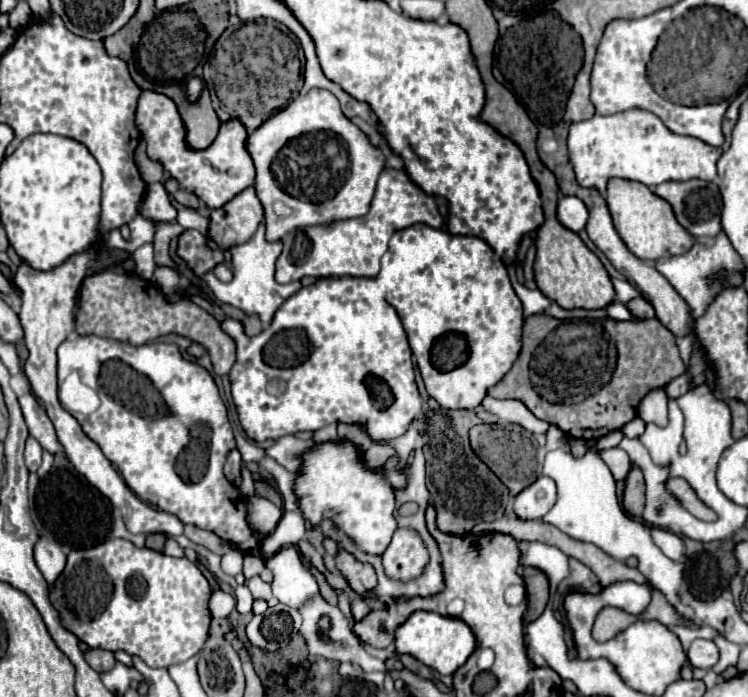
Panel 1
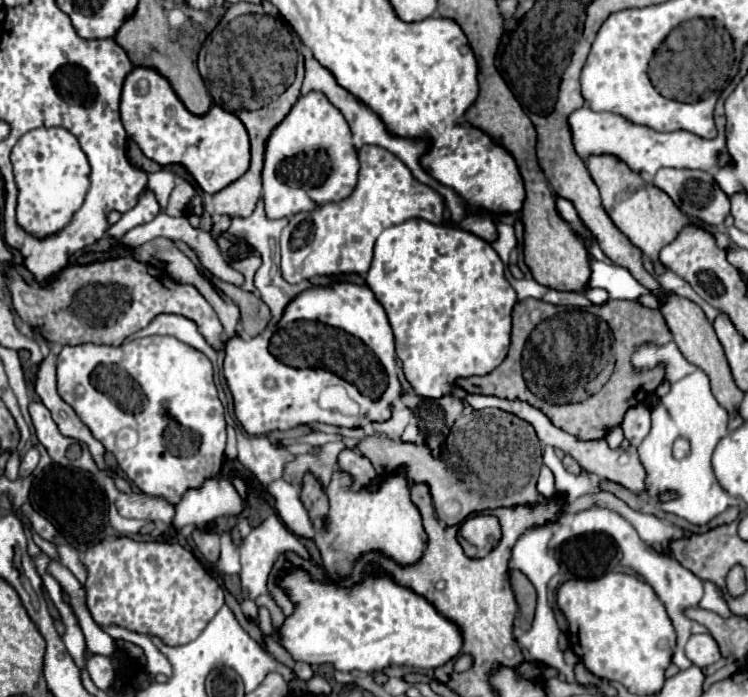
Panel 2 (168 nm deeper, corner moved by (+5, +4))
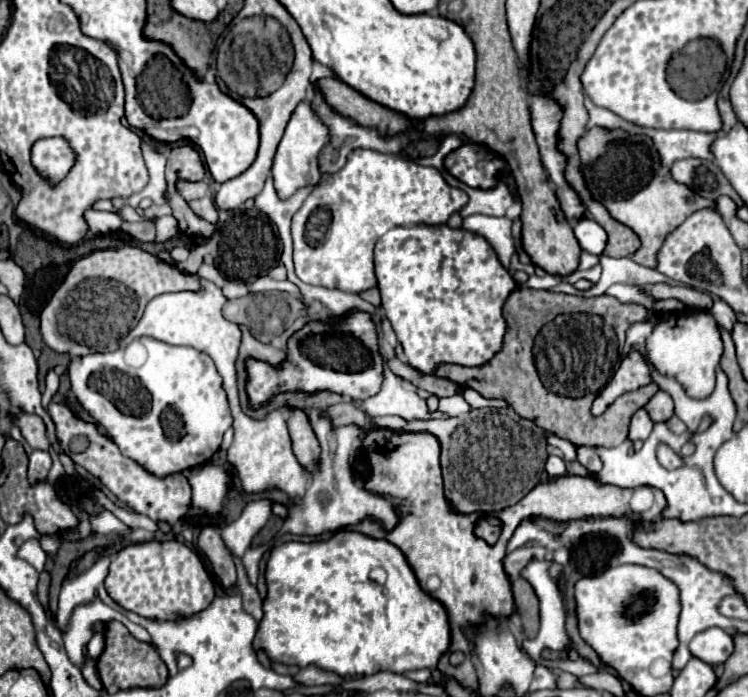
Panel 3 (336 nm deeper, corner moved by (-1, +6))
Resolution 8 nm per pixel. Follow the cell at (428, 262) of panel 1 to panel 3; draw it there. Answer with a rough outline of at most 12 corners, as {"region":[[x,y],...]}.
{"region":[[393,227],[383,313],[411,367],[483,365],[515,283],[483,237]]}

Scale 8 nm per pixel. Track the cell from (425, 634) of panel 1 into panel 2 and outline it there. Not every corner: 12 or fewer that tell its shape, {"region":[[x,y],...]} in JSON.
{"region":[[291,571],[281,627],[295,661],[437,669],[459,627],[427,599]]}

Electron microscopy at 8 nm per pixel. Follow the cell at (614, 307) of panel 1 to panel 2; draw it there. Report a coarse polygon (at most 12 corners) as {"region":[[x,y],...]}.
{"region":[[593,289],[585,291],[587,299],[595,305],[609,301],[607,291]]}

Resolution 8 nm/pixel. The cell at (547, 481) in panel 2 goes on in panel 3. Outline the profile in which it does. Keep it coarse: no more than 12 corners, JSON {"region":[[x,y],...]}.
{"region":[[551,455],[547,459],[549,477],[565,475],[565,461]]}

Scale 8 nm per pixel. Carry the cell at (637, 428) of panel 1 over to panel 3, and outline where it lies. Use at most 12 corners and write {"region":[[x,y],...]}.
{"region":[[637,409],[631,417],[629,439],[645,441],[653,429],[649,413]]}

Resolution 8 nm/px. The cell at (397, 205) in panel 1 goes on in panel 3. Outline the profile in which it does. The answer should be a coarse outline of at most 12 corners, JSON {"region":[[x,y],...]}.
{"region":[[355,149],[293,217],[301,281],[377,285],[375,241],[443,225],[441,171]]}

